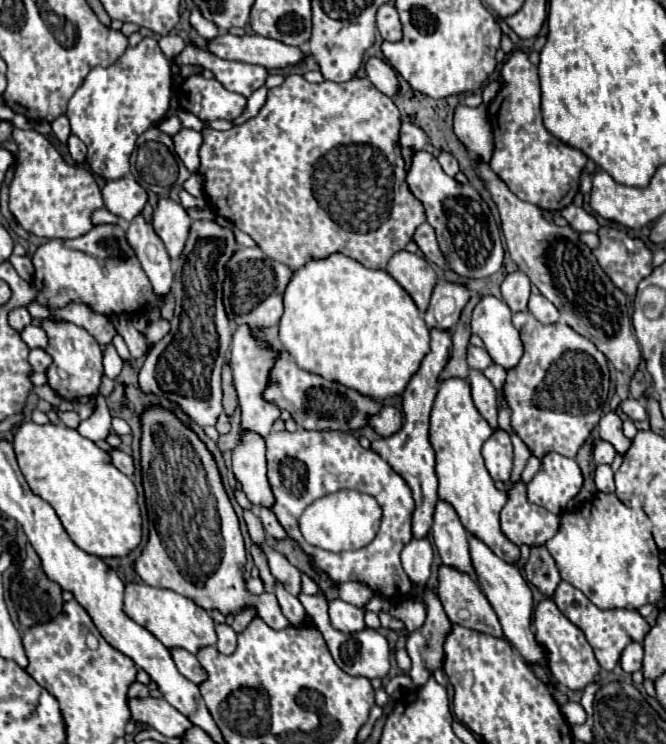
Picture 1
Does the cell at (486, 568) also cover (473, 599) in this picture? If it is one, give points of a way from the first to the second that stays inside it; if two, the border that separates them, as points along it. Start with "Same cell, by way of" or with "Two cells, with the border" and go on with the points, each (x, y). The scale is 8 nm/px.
Two cells, with the border (473, 575), (484, 596), (490, 602), (490, 606), (494, 609), (504, 631), (505, 639)

